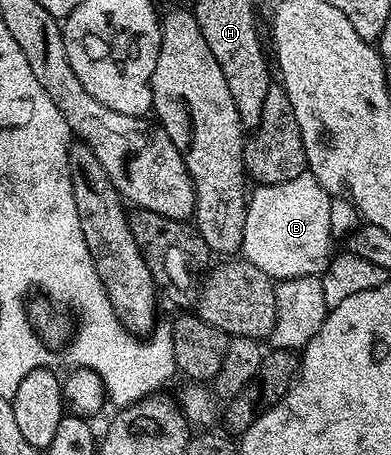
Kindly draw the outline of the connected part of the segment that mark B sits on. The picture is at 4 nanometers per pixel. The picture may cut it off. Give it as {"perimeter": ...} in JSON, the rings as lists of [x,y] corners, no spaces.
{"perimeter":[[[308,173],[279,185],[254,186],[245,208],[240,250],[243,259],[258,266],[274,281],[324,275],[335,254],[332,202],[329,192]]]}

